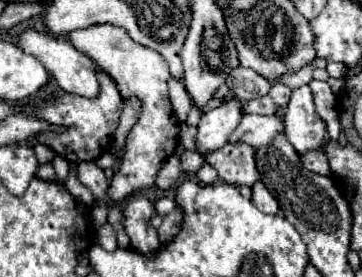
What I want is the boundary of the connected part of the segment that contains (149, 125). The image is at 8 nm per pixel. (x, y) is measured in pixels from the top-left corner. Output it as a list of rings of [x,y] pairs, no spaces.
[[[96,25],[84,31],[82,29],[70,31],[66,37],[78,51],[88,55],[102,71],[106,71],[114,79],[120,91],[122,103],[132,97],[140,101],[140,115],[126,135],[122,165],[110,179],[110,187],[108,187],[110,201],[122,203],[126,197],[142,193],[154,185],[158,169],[168,157],[174,155],[180,143],[180,137],[178,137],[180,121],[176,119],[170,107],[168,87],[166,87],[166,81],[170,77],[168,63],[164,63],[164,57],[158,51],[152,51],[150,47],[138,45],[132,39],[128,39],[128,33],[122,27]]]

